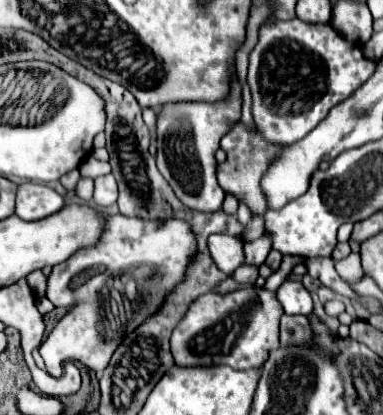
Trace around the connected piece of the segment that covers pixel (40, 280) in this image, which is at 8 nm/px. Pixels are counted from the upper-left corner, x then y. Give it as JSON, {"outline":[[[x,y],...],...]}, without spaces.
{"outline":[[[33,271],[27,275],[27,283],[31,287],[31,291],[35,293],[35,297],[43,297],[45,295],[45,287],[47,287],[47,277],[41,271]]]}

